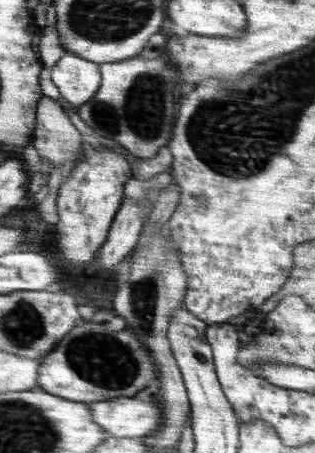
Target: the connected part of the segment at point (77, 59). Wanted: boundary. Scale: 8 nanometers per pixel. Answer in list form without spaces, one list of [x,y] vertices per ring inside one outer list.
[[[66,52],[49,69],[51,80],[62,96],[61,101],[77,107],[91,100],[103,82],[100,65],[73,52]]]

